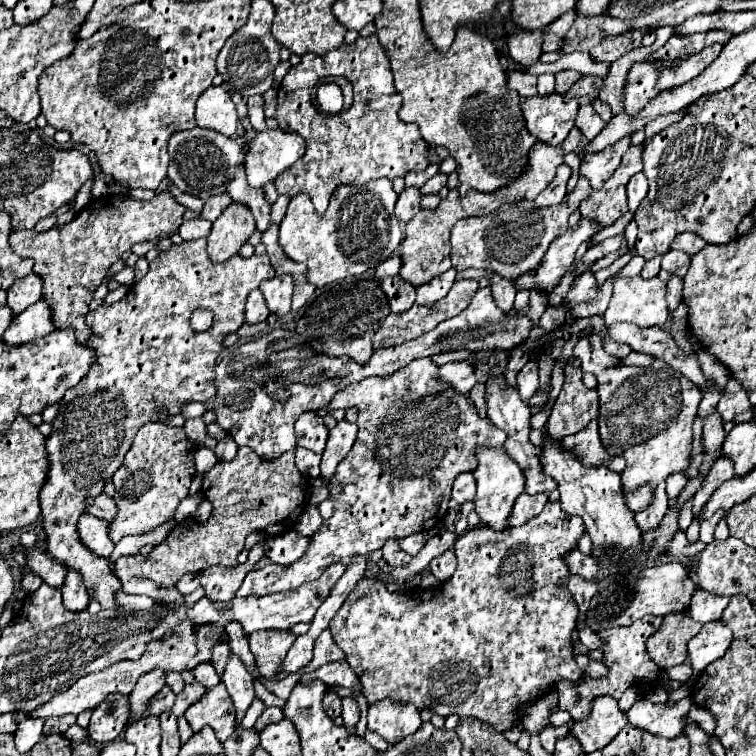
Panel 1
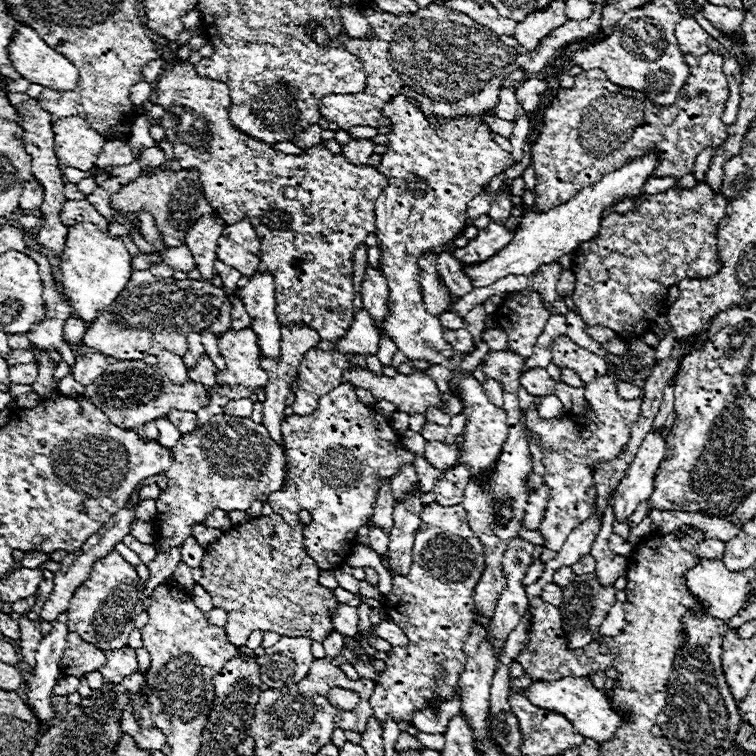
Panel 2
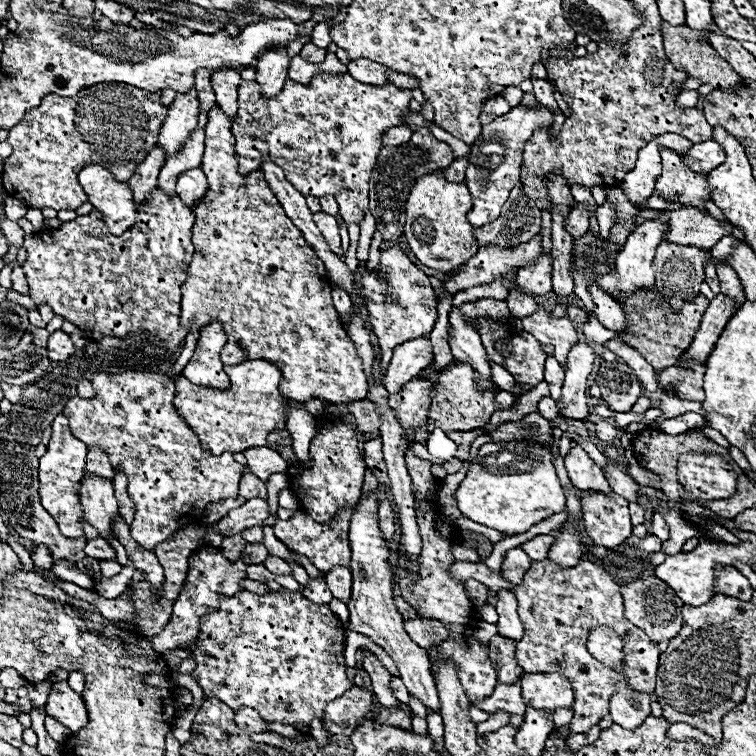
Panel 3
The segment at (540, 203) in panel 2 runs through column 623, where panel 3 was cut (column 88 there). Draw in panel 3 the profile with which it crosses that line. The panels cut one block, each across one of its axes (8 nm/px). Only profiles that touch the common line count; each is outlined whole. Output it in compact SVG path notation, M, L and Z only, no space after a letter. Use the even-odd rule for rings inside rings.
M118 82L94 84L70 98L62 98L58 94L46 96L38 108L26 112L20 124L10 128L8 144L12 144L12 154L4 160L2 186L8 196L14 196L28 208L76 210L88 200L78 184L78 172L90 164L100 164L108 172L116 174L118 182L128 182L134 168L142 162L150 148L154 148L166 110L168 108L160 104L160 92L142 92L140 88Z

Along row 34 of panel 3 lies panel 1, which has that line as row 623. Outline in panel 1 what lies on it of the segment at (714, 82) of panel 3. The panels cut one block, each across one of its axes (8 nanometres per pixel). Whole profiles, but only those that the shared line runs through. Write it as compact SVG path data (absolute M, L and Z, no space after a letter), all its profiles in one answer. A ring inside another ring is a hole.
M668 614L660 630L648 640L648 654L660 670L688 662L688 640L702 630L688 614Z

